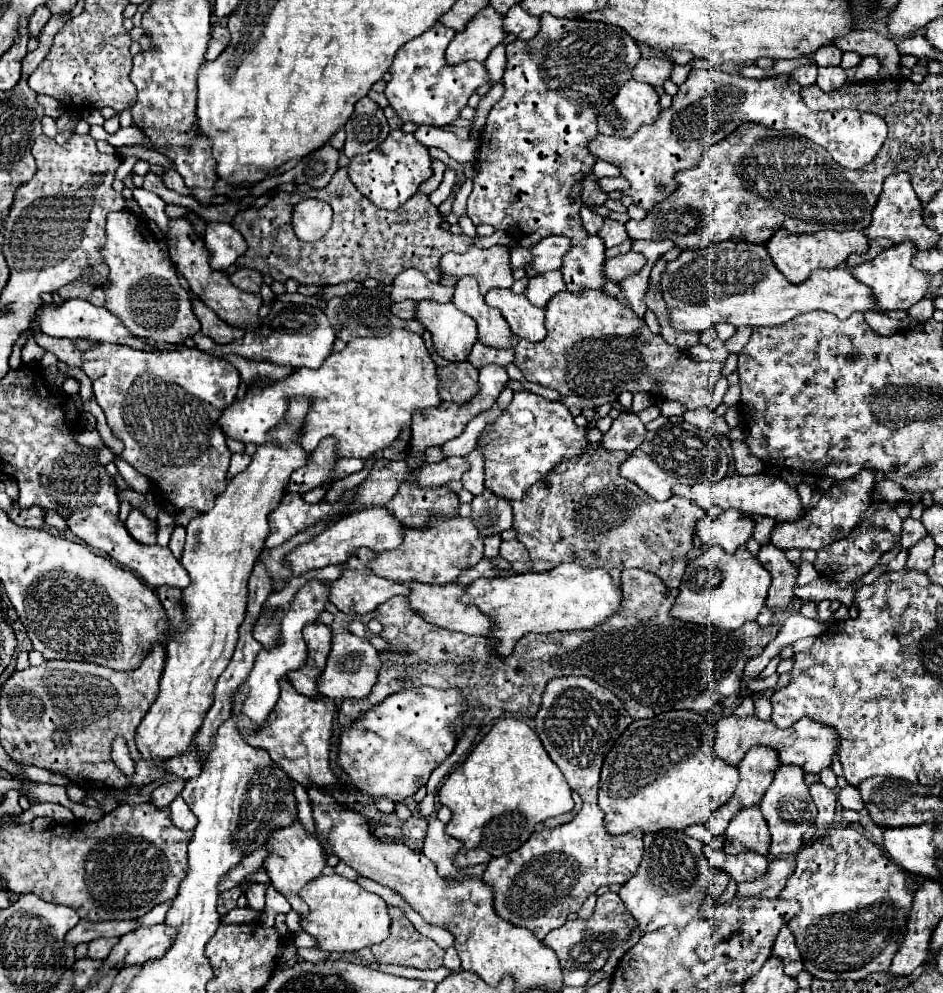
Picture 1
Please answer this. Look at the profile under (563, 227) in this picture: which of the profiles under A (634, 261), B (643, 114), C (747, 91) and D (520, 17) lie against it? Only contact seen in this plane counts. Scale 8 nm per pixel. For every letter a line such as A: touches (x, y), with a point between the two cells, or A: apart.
A: touches (603, 268)
B: touches (609, 102)
C: touches (588, 147)
D: touches (535, 34)

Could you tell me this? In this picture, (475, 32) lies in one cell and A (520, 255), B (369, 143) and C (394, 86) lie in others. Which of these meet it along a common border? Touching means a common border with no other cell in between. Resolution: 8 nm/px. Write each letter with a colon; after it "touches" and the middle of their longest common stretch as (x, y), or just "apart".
A: apart
B: apart
C: touches (460, 61)

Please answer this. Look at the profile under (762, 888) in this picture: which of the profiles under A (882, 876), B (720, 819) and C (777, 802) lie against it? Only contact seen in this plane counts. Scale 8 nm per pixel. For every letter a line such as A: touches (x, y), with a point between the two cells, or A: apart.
A: touches (788, 877)
B: apart
C: touches (780, 856)

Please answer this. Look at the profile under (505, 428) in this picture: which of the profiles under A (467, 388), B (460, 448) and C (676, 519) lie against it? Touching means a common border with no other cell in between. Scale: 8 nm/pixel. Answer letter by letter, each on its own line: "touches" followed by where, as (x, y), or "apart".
A: apart
B: touches (490, 423)
C: touches (549, 474)

